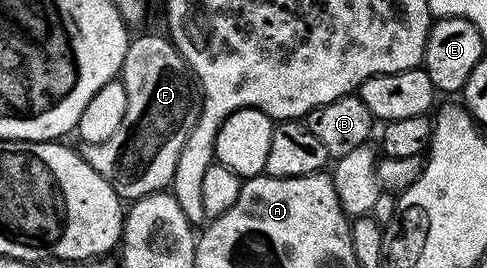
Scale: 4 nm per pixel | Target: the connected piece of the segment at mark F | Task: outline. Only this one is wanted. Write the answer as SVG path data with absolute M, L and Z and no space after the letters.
M140 35L131 40L126 49L123 74L132 75L126 117L122 117L122 125L118 125L114 137L101 143L80 143L78 150L90 169L98 173L118 193L121 200L135 201L143 195L154 195L163 192L174 177L174 165L178 165L178 153L182 153L182 145L186 145L186 137L190 137L190 129L200 116L202 96L200 85L188 63L180 56L172 40L160 35Z

